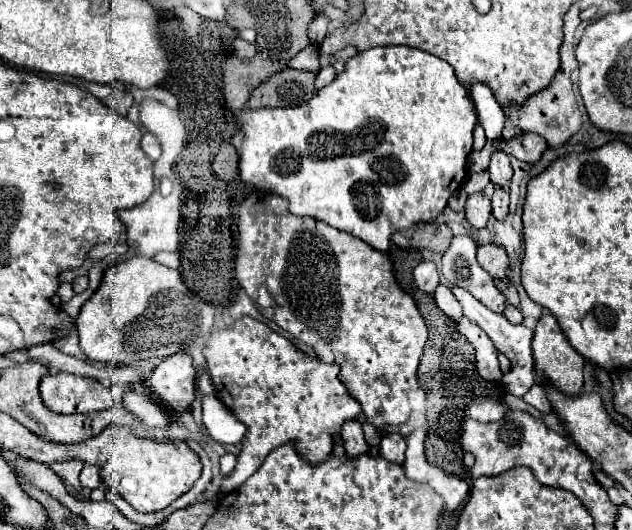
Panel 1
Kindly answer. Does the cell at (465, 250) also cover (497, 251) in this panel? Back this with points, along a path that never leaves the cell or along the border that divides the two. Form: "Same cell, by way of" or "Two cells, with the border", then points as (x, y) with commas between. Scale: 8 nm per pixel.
Two cells, with the border (478, 245), (476, 251), (477, 262), (487, 272), (489, 272), (489, 274), (491, 274), (491, 276), (493, 276), (493, 278), (496, 279), (499, 283)

